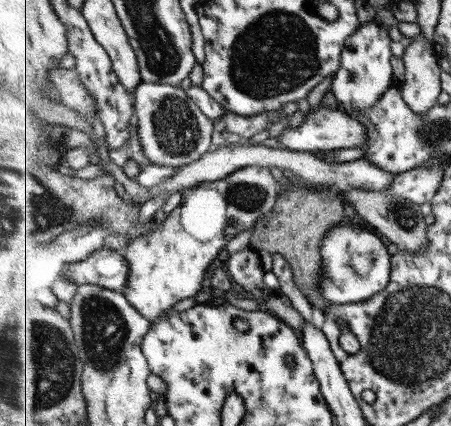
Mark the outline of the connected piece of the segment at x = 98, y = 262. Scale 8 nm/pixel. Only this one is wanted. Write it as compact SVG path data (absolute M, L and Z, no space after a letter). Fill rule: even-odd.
M101 248L85 260L68 263L64 275L79 287L95 285L117 292L129 286L129 261L115 250Z

